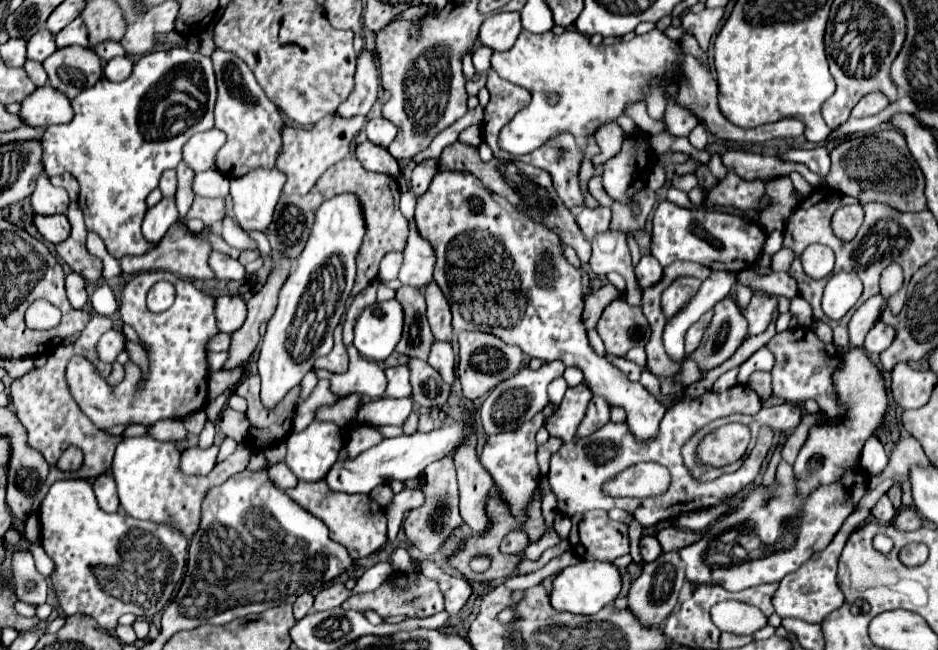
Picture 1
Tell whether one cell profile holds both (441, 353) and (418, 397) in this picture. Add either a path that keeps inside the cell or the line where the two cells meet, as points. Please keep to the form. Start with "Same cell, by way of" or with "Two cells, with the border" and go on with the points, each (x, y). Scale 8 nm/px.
Two cells, with the border (428, 361), (428, 364), (430, 364), (432, 368), (435, 368), (440, 373), (440, 376), (449, 385), (451, 385)

